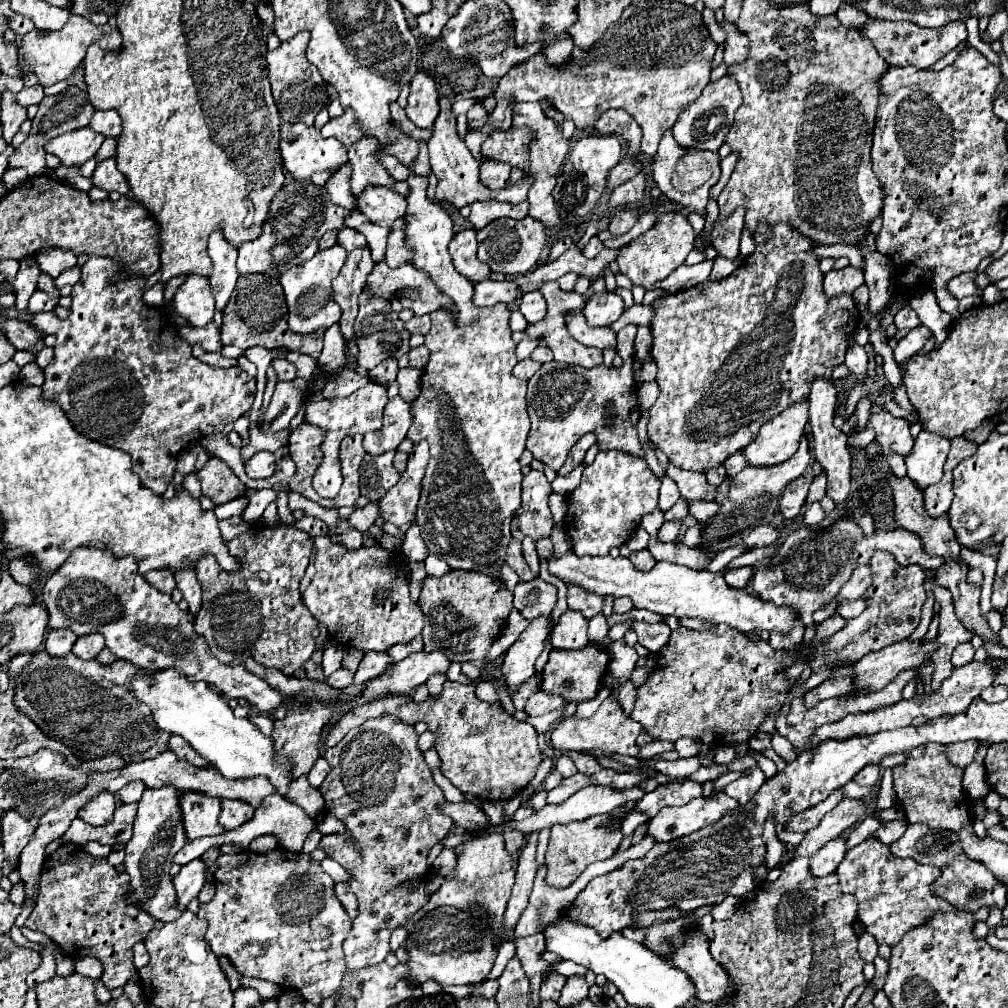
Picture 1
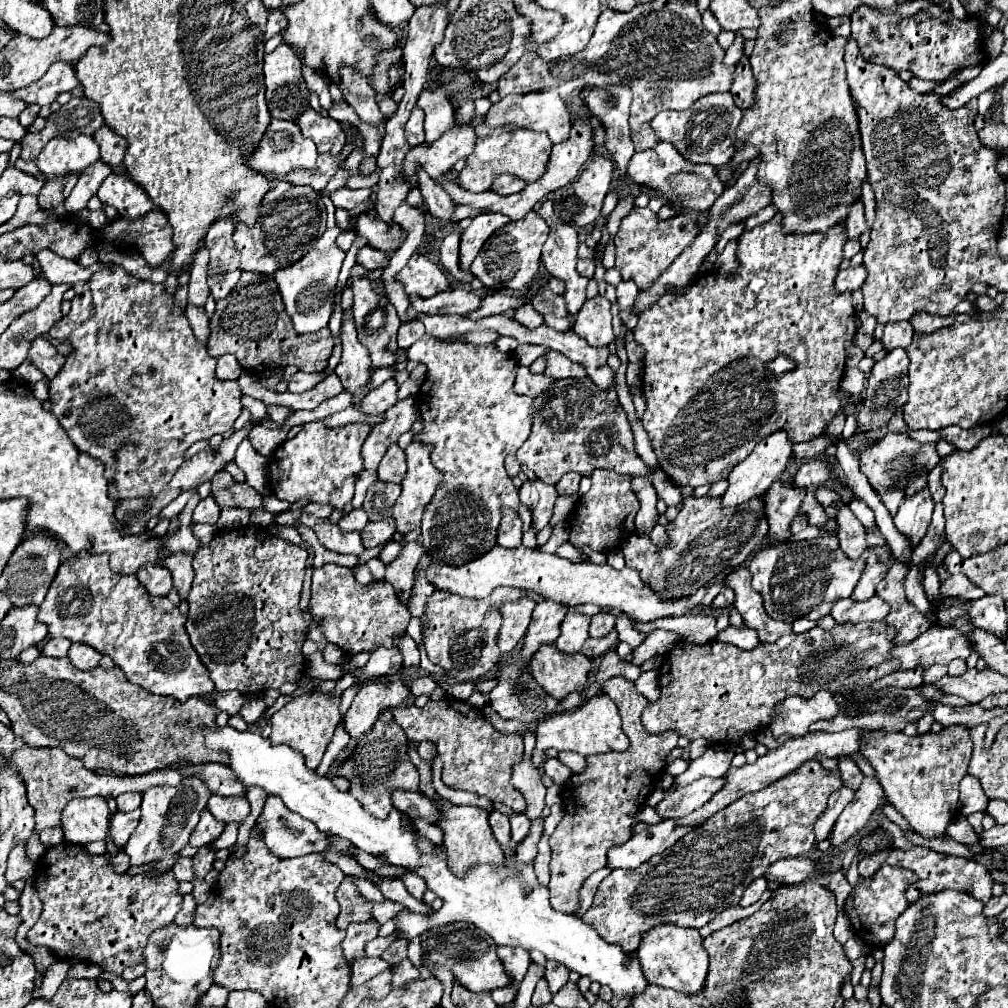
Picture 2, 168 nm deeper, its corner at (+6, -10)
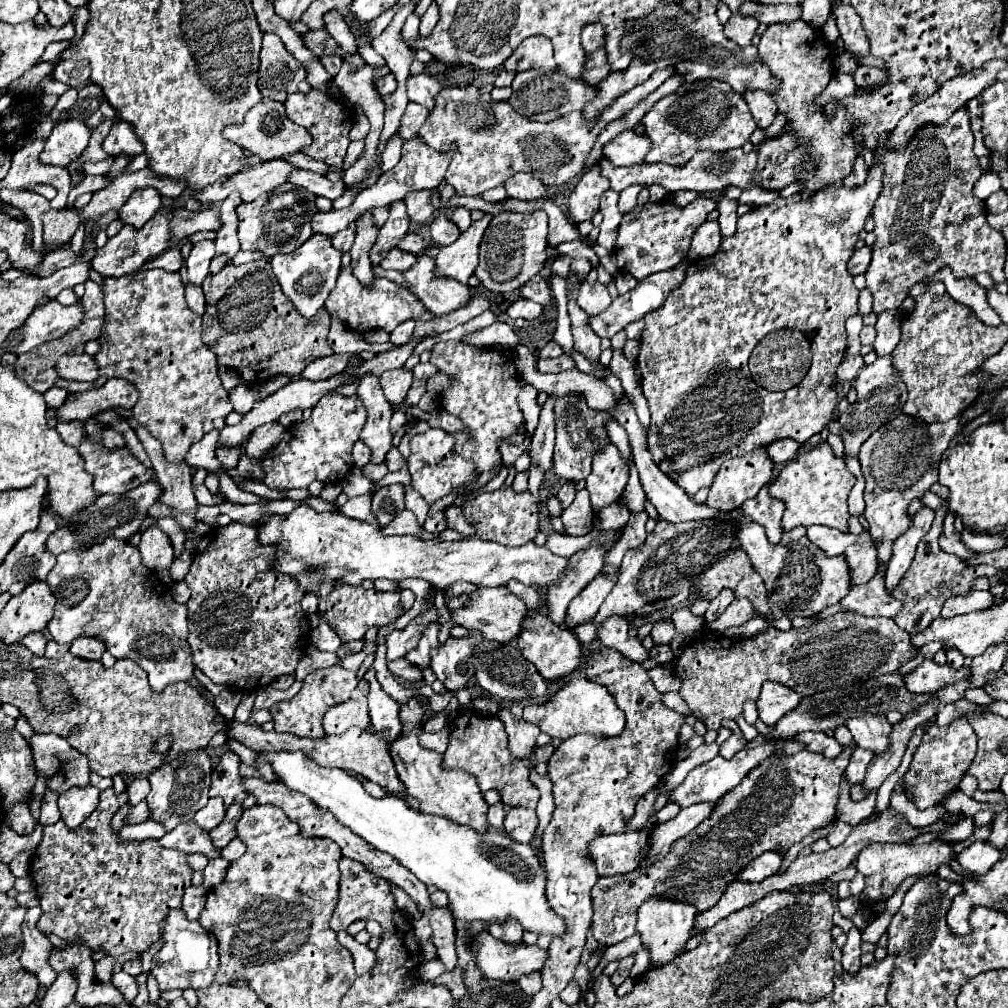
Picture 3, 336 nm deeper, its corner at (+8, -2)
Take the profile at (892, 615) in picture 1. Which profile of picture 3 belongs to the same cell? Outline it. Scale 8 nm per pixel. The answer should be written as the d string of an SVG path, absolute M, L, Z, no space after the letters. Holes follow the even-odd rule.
M941 504L935 510L935 520L933 520L931 530L927 532L927 536L917 546L915 560L911 562L909 570L903 574L903 578L899 580L897 588L891 594L891 596L901 596L899 600L903 600L903 608L901 608L901 612L893 620L895 620L895 624L899 624L909 634L917 634L919 630L927 628L929 622L939 616L941 606L943 606L943 602L949 596L953 596L953 594L967 594L971 590L973 578L977 578L977 576L987 576L989 582L991 582L989 590L997 596L999 602L1003 602L1005 582L1001 584L999 580L1005 576L1005 570L999 570L999 568L993 568L993 566L987 566L987 564L979 564L977 568L975 566L967 566L963 560L953 558L951 554L943 554L943 550L939 550L939 536L943 532L945 516L947 516L947 506Z

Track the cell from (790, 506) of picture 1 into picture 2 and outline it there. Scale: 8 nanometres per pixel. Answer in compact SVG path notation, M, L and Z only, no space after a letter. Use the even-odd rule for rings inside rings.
M781 480L773 482L769 490L763 496L765 504L765 518L769 524L769 540L787 540L789 534L789 524L797 516L797 510L803 500L803 492L785 486Z

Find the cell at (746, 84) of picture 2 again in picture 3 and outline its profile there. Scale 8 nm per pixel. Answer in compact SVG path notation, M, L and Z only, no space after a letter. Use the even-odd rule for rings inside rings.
M747 88L743 92L743 98L749 104L749 110L751 110L757 126L763 130L769 128L775 118L775 102L773 102L771 94L765 90L749 90Z

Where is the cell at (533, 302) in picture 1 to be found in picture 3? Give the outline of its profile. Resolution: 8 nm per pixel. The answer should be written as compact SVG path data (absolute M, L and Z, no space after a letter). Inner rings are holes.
M519 298L515 300L511 306L509 306L509 316L515 320L515 318L525 318L525 320L535 320L541 316L543 312L543 306L539 306L537 302L531 302L527 298Z

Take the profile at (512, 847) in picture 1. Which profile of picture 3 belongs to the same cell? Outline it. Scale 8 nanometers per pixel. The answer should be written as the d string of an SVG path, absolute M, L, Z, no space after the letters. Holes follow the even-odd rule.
M497 802L497 804L493 804L493 806L489 806L489 826L493 828L493 830L501 830L503 828L503 820L505 820L505 808L503 808L503 804L501 802Z

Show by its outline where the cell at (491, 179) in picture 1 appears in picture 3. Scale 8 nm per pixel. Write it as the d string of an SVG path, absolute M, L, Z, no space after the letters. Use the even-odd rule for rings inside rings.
M525 172L513 174L509 180L505 180L503 186L507 190L507 196L517 200L539 200L545 196L545 184Z

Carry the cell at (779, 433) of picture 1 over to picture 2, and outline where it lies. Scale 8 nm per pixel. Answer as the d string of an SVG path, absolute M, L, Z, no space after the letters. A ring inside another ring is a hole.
M775 432L775 434L771 434L769 438L765 438L763 442L759 442L759 444L755 446L755 450L749 454L749 458L745 458L743 462L739 462L739 464L731 470L731 474L729 474L729 478L727 478L729 486L727 486L727 490L725 490L725 494L723 494L721 506L725 506L725 508L735 508L735 506L741 506L741 504L749 502L749 500L755 498L755 496L763 496L765 490L767 490L777 478L781 478L781 474L783 474L787 462L791 460L791 446L793 446L793 444L789 442L789 438L787 438L785 432Z

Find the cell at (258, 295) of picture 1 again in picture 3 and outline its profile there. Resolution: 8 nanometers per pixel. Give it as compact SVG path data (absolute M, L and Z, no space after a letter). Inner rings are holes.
M253 260L241 266L231 264L215 276L207 276L203 282L203 292L207 298L207 312L203 314L203 342L213 350L219 366L235 368L241 378L251 384L265 382L273 374L301 374L303 368L313 360L333 354L327 342L329 312L323 308L315 318L299 318L295 306L291 306L291 300L287 300L281 292L269 260Z

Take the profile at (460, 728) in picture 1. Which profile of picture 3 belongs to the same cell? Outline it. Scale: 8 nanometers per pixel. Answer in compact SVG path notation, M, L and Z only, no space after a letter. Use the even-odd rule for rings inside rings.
M459 708L457 716L449 724L449 748L443 754L445 770L465 770L477 778L481 792L497 790L505 806L525 806L535 808L539 800L539 790L527 782L527 770L519 762L511 762L511 752L507 748L505 724L497 716L481 716L471 708Z

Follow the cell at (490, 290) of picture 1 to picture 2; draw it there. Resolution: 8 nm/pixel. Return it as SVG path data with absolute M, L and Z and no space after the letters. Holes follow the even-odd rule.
M453 288L433 298L409 298L407 318L415 320L419 314L467 314L479 306L481 298L465 288Z

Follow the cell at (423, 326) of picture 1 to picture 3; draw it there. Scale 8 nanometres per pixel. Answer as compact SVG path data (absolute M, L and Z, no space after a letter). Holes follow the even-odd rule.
M405 320L405 322L401 322L401 324L391 332L391 342L393 342L393 344L407 344L407 342L411 340L413 328L415 328L415 320Z

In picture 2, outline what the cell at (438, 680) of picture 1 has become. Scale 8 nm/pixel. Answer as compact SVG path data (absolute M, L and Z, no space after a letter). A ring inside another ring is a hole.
M419 676L419 678L415 678L415 680L409 682L409 690L411 690L415 696L421 696L421 694L427 694L427 696L429 696L435 688L437 688L437 684L435 684L433 678L429 678L429 676Z

